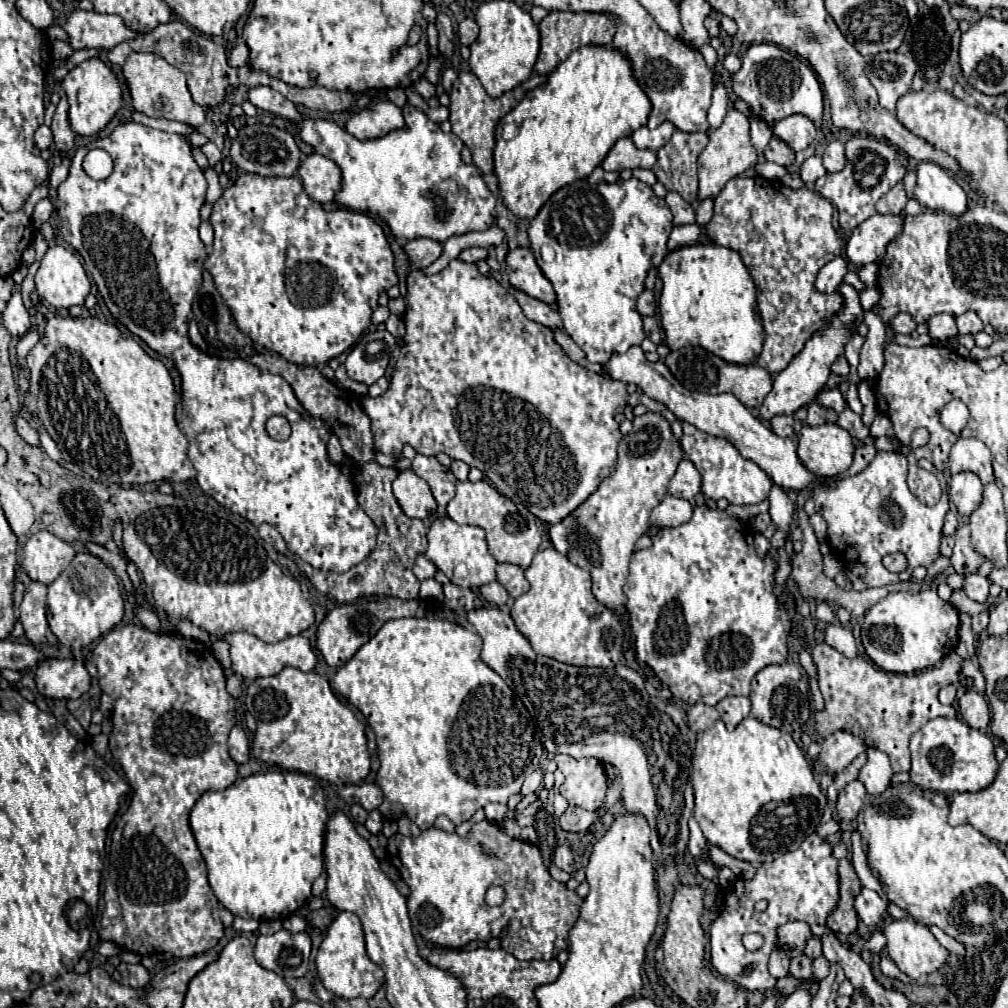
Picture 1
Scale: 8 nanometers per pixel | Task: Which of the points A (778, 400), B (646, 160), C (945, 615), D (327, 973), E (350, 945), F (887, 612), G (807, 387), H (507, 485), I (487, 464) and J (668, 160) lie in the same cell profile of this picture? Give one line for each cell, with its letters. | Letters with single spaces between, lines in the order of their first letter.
A G
B
C F
D E
H I
J

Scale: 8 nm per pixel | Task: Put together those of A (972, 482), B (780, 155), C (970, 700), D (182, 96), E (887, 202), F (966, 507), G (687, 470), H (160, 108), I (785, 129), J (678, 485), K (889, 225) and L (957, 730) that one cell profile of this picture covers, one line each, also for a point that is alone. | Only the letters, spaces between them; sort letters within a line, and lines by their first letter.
A F
B
C
D H
E
G J
I
K
L

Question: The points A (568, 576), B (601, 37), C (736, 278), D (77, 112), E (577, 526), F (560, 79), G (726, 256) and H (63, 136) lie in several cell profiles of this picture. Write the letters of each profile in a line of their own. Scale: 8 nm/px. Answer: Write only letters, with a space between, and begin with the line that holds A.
A
B
C G
D
E
F
H

